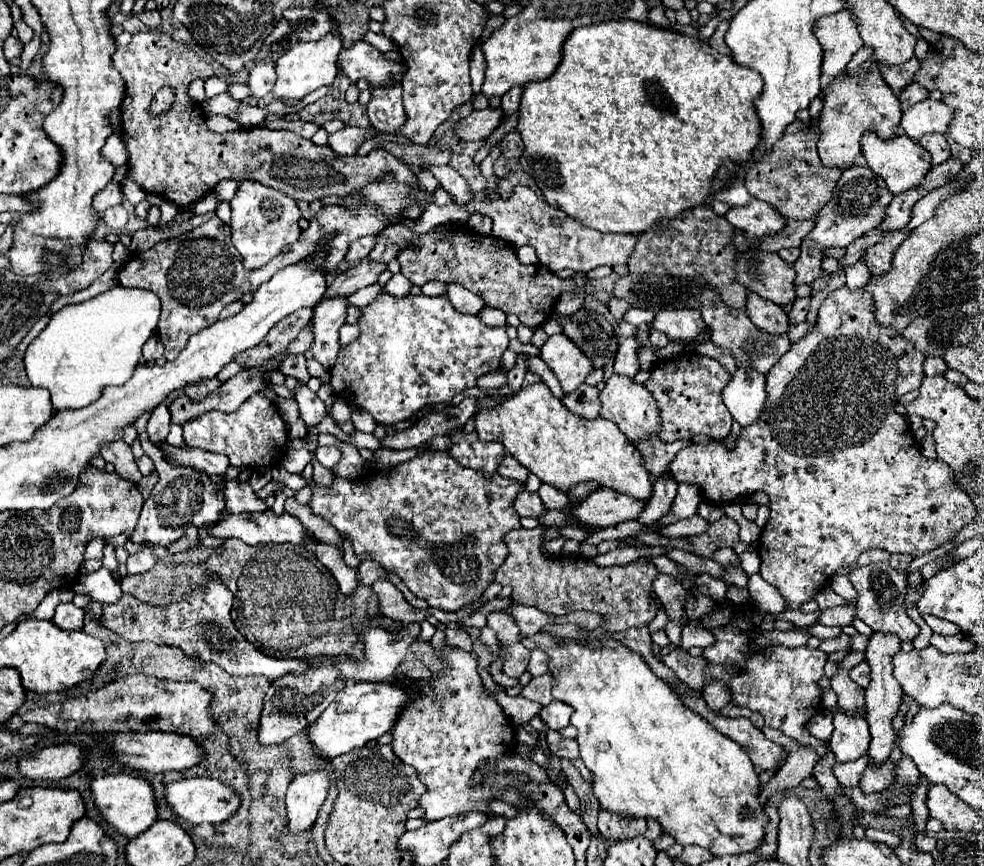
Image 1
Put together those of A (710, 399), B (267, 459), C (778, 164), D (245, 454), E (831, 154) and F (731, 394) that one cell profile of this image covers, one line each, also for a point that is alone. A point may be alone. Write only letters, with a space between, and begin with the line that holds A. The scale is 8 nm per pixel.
A
B D
C
E
F

